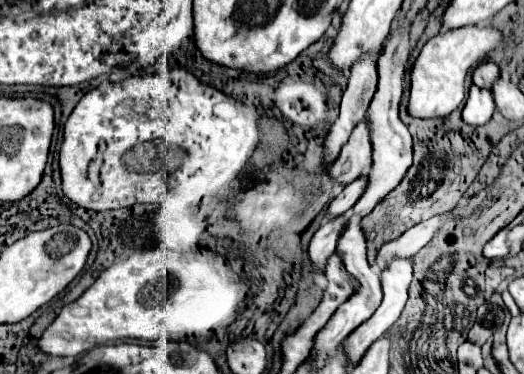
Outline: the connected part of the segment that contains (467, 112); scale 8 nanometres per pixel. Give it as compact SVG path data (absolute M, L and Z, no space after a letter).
M474 83L470 85L466 105L462 109L462 119L470 125L484 125L494 113L494 99L488 89L480 89Z

